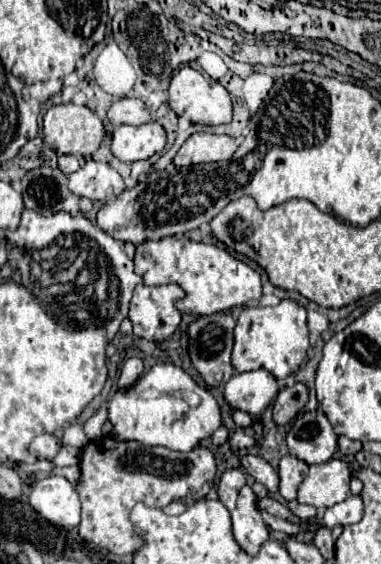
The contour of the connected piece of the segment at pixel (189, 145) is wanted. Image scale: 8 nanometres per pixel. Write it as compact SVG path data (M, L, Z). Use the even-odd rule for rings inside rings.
M198 132L198 134L192 134L182 144L178 154L174 156L174 164L190 166L190 164L202 164L202 162L230 160L230 156L234 156L236 150L238 150L238 144L232 136Z

